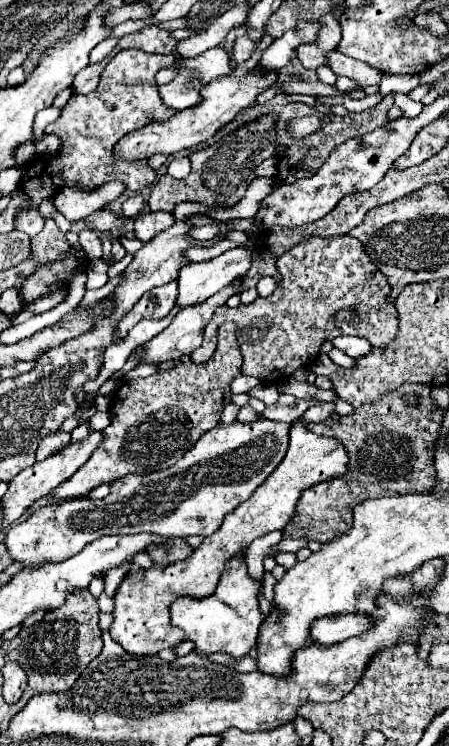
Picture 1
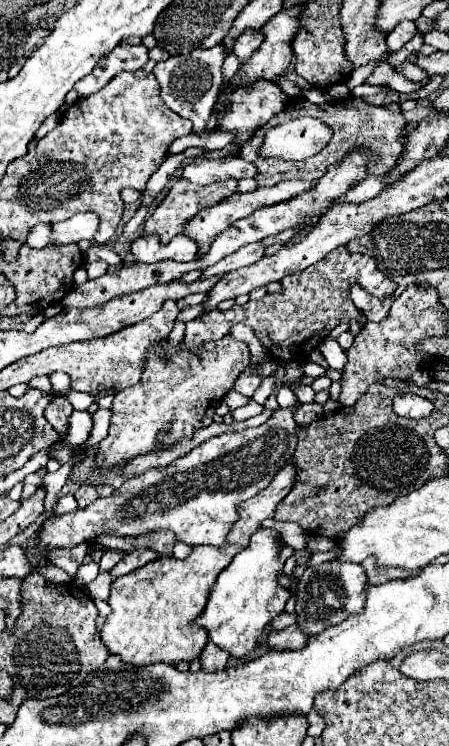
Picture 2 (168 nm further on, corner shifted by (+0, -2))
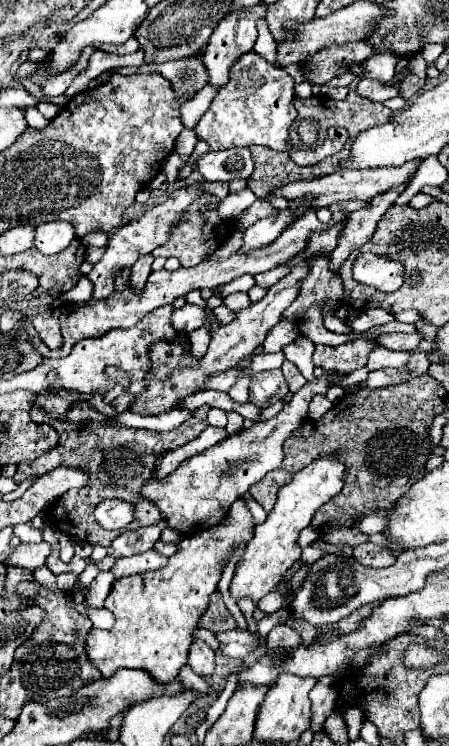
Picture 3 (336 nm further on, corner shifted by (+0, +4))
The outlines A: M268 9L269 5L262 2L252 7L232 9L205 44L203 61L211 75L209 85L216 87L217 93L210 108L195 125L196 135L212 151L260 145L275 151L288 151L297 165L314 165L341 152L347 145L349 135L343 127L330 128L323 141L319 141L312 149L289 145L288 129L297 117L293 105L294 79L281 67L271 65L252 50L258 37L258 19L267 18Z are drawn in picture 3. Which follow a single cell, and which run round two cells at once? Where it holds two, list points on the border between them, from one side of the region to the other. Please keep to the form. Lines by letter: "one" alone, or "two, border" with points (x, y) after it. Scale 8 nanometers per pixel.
A: two, border (251, 50), (242, 52), (233, 61), (229, 68), (228, 80), (217, 88)

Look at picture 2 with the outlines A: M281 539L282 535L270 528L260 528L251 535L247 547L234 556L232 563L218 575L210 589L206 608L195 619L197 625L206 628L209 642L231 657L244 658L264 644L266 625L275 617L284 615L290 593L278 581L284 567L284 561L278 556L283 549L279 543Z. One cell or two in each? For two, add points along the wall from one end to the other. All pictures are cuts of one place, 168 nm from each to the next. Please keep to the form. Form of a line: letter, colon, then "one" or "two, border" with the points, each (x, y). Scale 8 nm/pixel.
A: one

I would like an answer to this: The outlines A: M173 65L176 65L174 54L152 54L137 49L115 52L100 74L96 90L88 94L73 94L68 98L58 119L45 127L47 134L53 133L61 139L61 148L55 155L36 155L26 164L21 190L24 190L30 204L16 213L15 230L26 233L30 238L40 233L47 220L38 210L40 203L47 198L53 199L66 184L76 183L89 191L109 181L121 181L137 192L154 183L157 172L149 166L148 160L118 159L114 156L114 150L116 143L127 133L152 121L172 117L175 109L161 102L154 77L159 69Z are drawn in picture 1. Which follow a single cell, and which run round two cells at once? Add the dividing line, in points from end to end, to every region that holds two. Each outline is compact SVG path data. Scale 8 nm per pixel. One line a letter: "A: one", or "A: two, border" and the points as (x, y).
A: one

